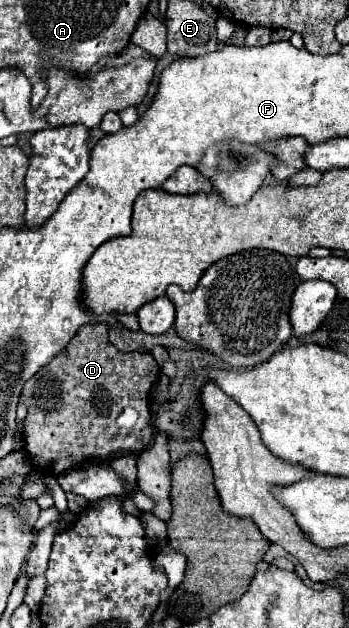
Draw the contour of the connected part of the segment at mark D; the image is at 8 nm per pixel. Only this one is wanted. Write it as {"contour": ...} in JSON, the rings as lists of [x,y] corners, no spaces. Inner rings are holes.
{"contour":[[[99,324],[99,326],[81,326],[79,332],[69,340],[69,344],[53,358],[49,360],[23,388],[21,392],[21,400],[25,402],[27,406],[27,418],[25,418],[25,444],[27,444],[27,452],[33,460],[33,466],[39,466],[39,470],[47,470],[49,474],[53,476],[59,476],[61,472],[65,470],[71,470],[73,466],[77,466],[81,460],[85,458],[105,458],[105,456],[111,456],[111,454],[121,454],[121,452],[141,452],[143,448],[147,448],[151,442],[153,442],[153,428],[149,424],[149,418],[151,418],[150,404],[150,391],[153,385],[159,379],[160,367],[155,358],[149,354],[149,352],[119,352],[113,344],[109,344],[107,340],[107,324]]]}

